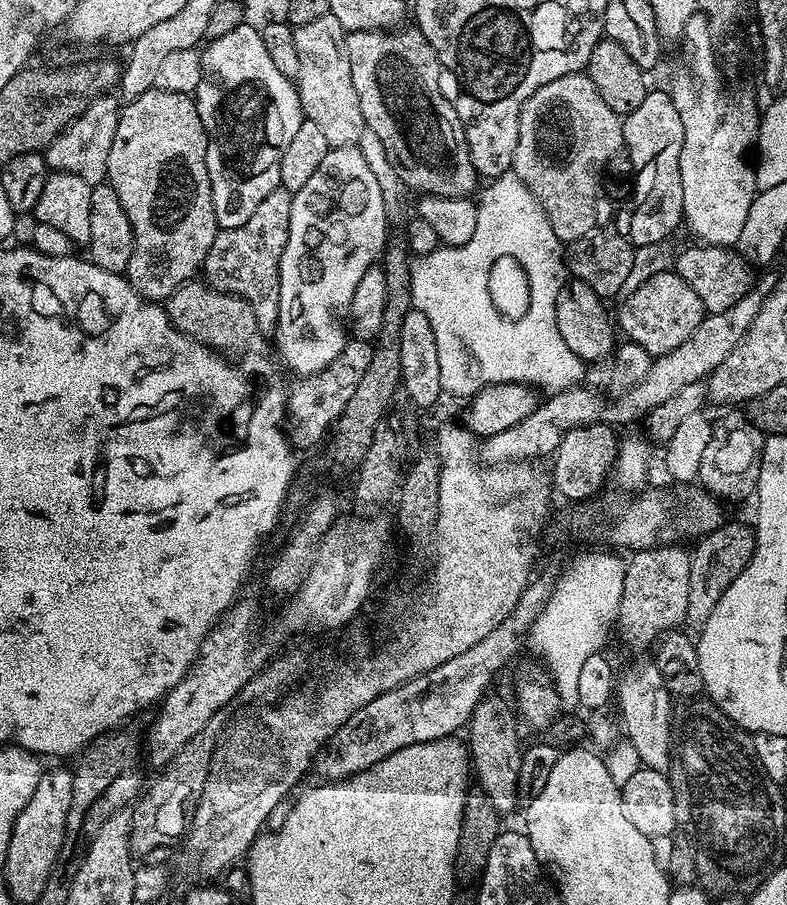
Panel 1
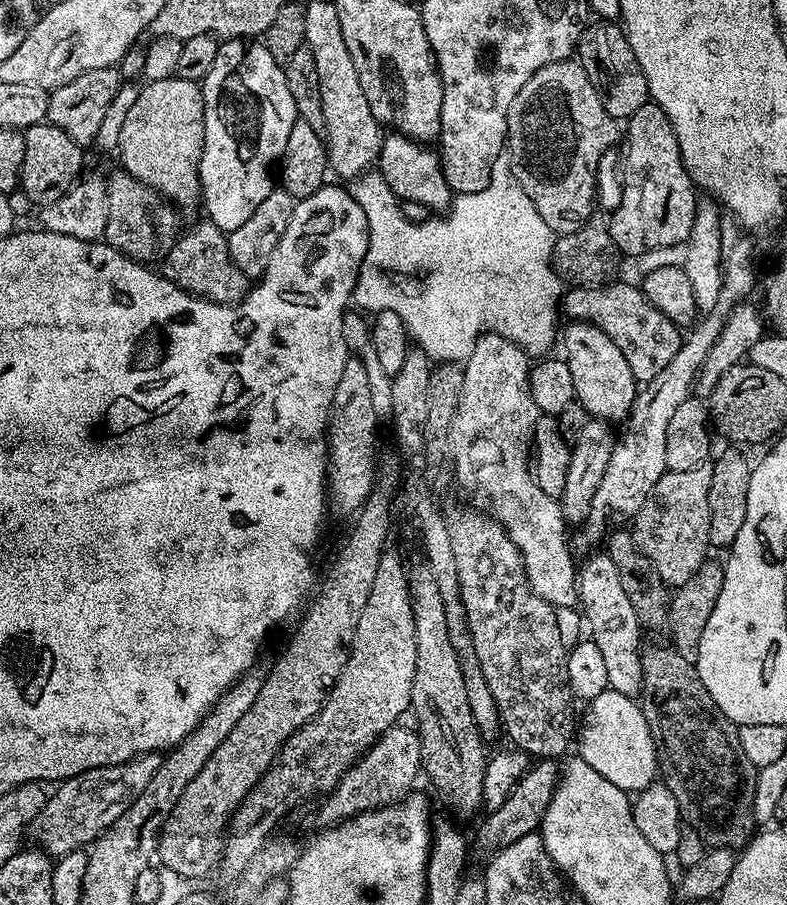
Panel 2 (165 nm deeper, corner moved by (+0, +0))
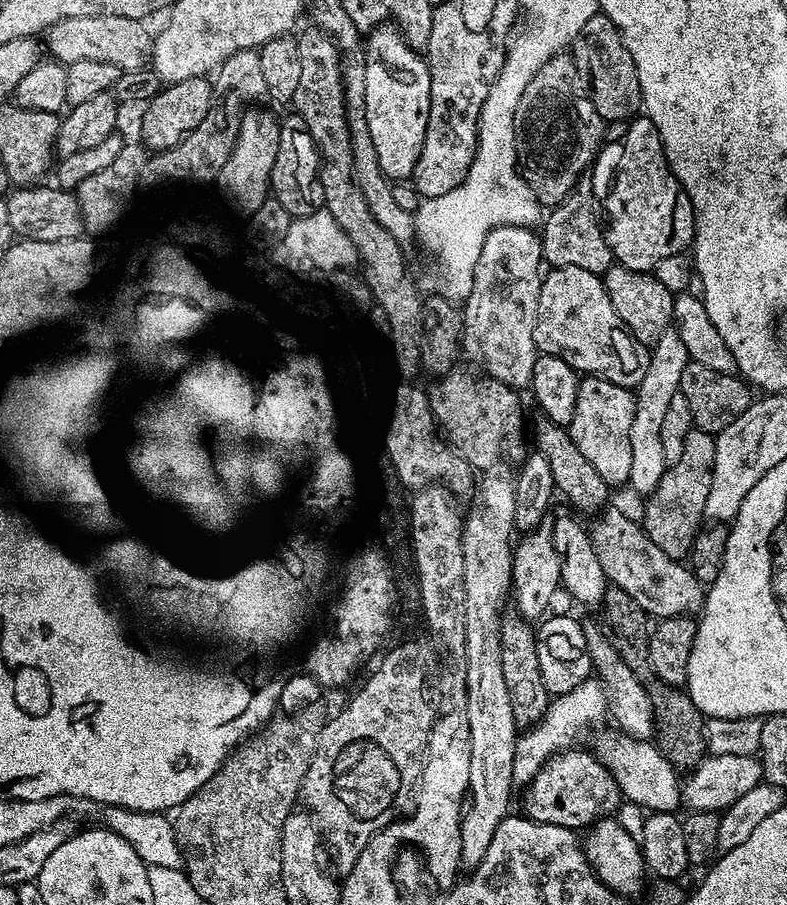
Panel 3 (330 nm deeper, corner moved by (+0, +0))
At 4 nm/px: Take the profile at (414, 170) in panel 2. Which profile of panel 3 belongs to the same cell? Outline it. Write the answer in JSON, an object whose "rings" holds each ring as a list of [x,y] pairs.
{"rings":[[[381,26],[370,32],[366,38],[366,126],[370,130],[370,142],[374,142],[374,151],[378,153],[378,166],[392,182],[411,181],[412,171],[418,166],[422,148],[426,142],[426,126],[430,122],[430,70],[427,59],[417,49],[411,48],[399,28],[395,26]]]}

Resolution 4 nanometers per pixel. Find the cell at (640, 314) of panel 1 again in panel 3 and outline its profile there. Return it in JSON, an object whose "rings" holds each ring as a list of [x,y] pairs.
{"rings":[[[578,266],[552,268],[540,281],[538,294],[538,322],[536,323],[536,346],[545,356],[562,358],[577,374],[600,376],[603,380],[614,382],[623,388],[636,389],[648,370],[650,352],[643,344],[637,344],[635,338],[624,327],[610,294],[606,294],[603,279],[590,270]]]}

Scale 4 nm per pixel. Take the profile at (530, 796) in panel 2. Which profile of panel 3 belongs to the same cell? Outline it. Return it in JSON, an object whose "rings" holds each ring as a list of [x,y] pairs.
{"rings":[[[569,750],[552,756],[542,770],[527,784],[523,815],[534,822],[584,830],[607,817],[622,803],[618,782],[610,770],[591,751]]]}

